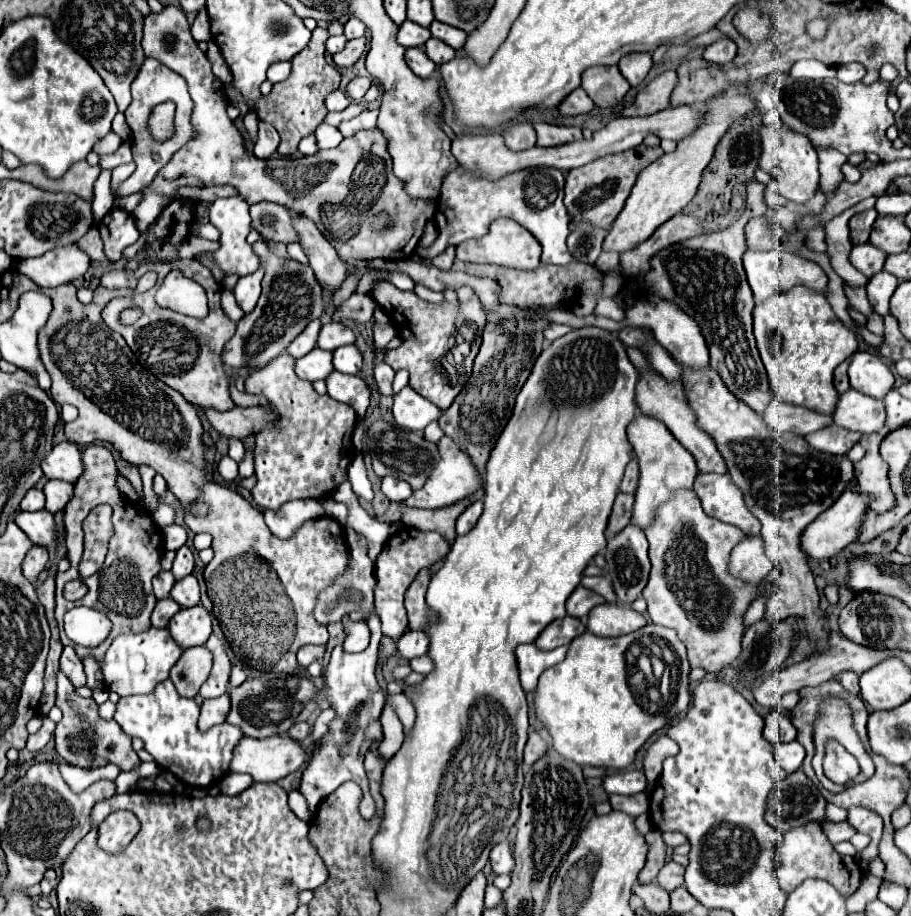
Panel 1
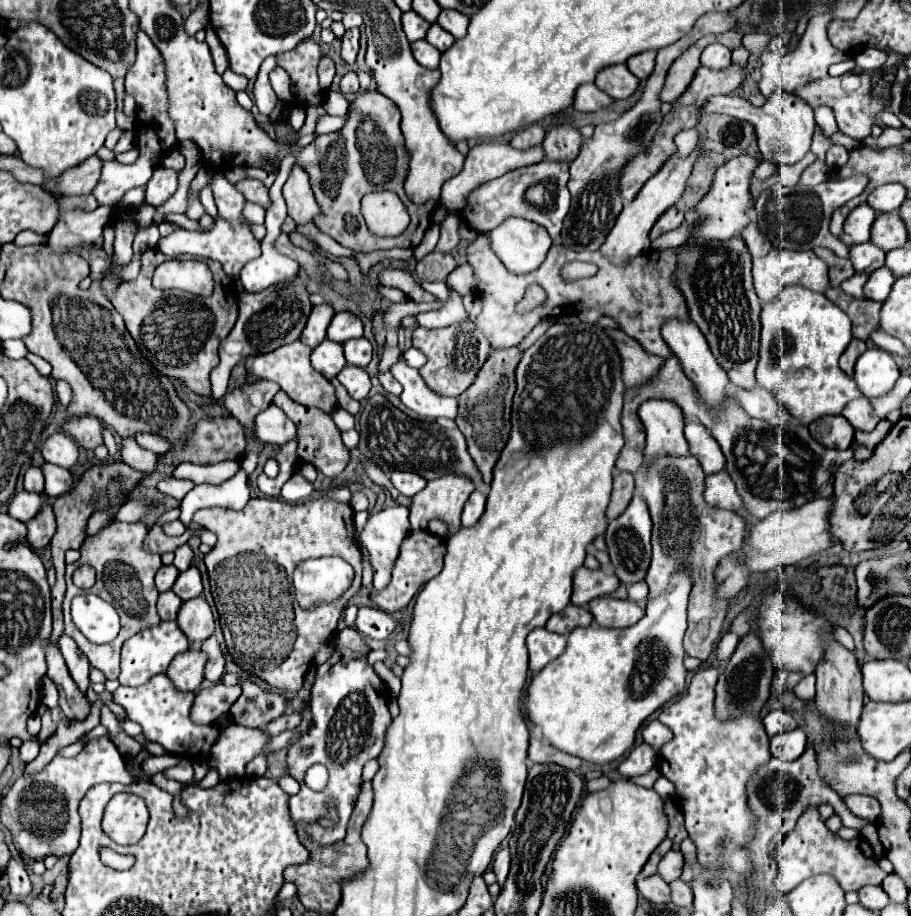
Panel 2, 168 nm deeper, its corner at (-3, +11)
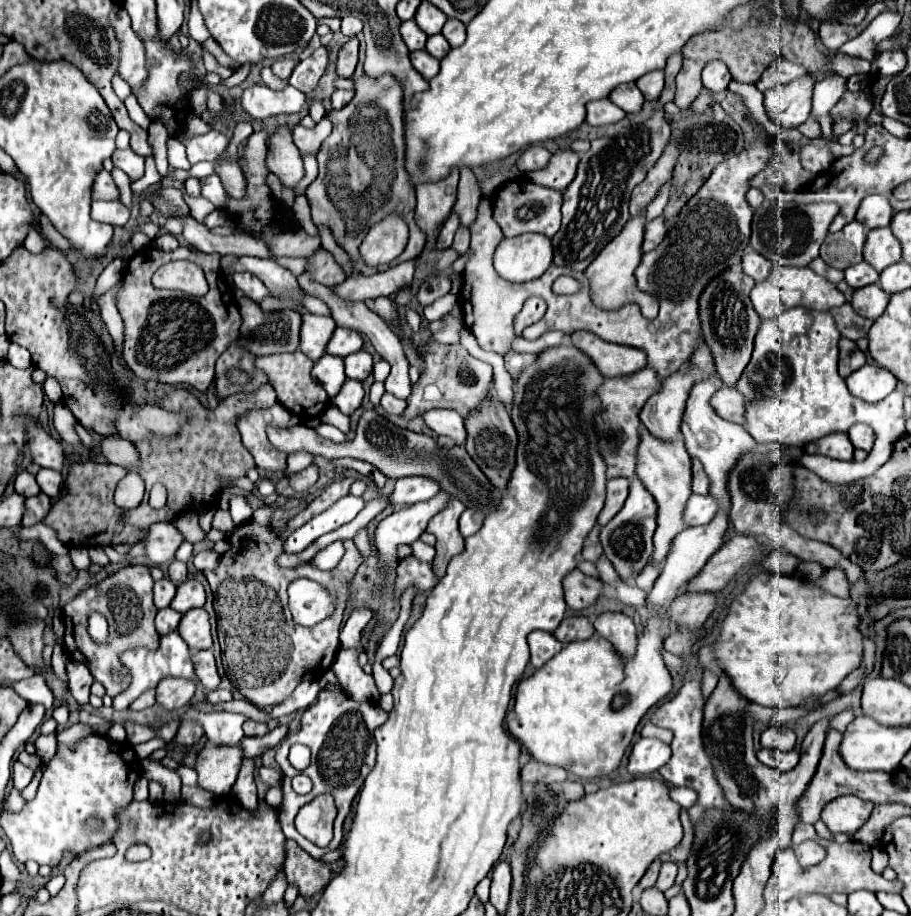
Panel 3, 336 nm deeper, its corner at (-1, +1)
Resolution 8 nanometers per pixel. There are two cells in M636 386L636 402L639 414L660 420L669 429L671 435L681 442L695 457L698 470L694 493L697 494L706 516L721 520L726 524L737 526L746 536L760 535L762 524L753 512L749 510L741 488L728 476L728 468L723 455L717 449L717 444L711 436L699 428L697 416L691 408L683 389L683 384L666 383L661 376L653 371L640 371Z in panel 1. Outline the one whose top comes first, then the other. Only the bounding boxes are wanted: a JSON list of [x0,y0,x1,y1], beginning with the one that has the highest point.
[[636,370,728,474],[694,471,762,536]]

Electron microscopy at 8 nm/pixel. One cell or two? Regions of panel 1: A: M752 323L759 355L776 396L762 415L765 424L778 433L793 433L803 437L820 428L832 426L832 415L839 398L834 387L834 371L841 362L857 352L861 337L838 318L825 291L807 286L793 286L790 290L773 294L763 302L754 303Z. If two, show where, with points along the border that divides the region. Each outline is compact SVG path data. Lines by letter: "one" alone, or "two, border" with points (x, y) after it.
A: two, border (776, 399), (778, 398), (782, 401), (795, 403), (831, 415)

